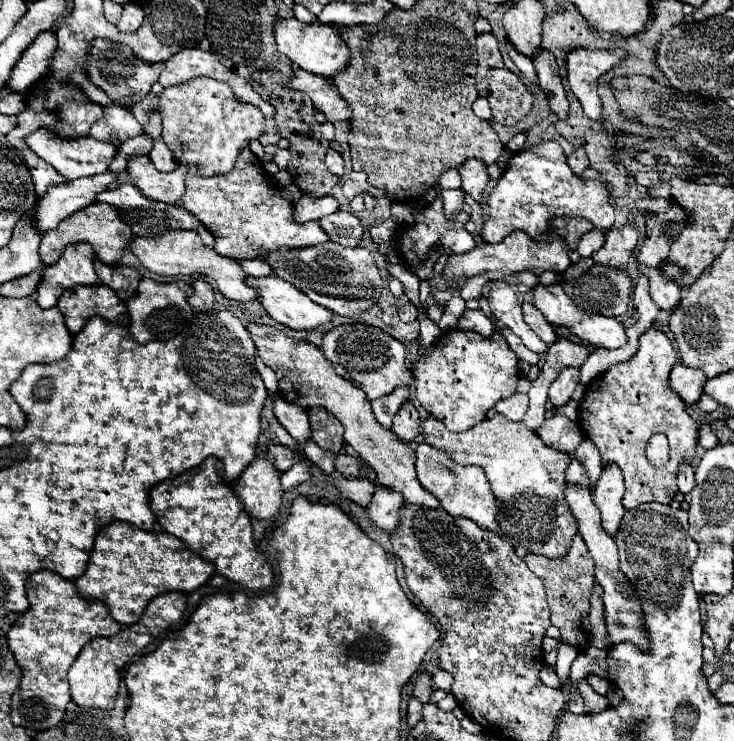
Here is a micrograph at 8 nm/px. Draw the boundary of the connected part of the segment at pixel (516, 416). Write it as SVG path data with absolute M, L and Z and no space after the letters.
M517 392L517 394L509 396L509 398L499 400L499 402L495 404L495 410L497 410L499 414L507 416L507 418L513 420L513 422L521 422L523 416L525 416L525 412L527 412L527 406L529 406L527 394L519 394L519 392Z

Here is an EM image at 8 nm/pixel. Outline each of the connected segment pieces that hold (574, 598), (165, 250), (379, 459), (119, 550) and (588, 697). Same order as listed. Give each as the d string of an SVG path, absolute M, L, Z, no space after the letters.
M581 536L573 538L573 544L569 548L569 552L565 556L559 558L545 558L545 556L537 556L537 554L527 554L525 562L529 566L529 570L533 574L537 574L543 584L545 584L545 592L547 592L547 602L551 608L551 622L553 626L559 628L561 632L561 642L573 644L579 650L585 650L591 646L589 636L591 636L591 628L589 628L589 596L591 596L591 588L595 584L595 576L593 576L593 558L589 556L589 550L585 548L585 542L581 540Z
M171 230L163 236L139 236L135 238L135 242L131 244L133 254L141 260L141 264L149 270L155 272L159 276L193 276L193 274L201 274L211 278L219 292L231 300L239 300L239 302L247 302L247 300L257 300L257 292L253 292L253 288L249 288L249 284L245 284L245 280L249 278L241 264L233 258L225 258L219 256L217 252L213 252L213 248L207 248L199 234L193 230Z
M247 322L245 326L257 346L257 354L277 374L281 396L287 402L299 404L303 408L327 408L335 418L341 420L341 424L345 426L345 442L375 470L379 484L401 492L403 498L411 504L439 508L435 496L429 494L417 480L413 448L401 442L395 432L391 432L389 428L381 428L381 424L373 420L373 410L365 392L361 392L361 388L357 388L355 384L347 384L347 380L341 380L341 376L333 372L333 364L325 360L323 352L315 344L307 340L293 340L277 328L263 326L257 322Z
M113 522L97 534L87 570L75 578L81 598L103 600L119 624L133 624L147 602L165 592L193 592L215 574L213 564L201 560L179 538L167 532L145 532L129 522Z
M579 680L579 682L575 684L575 688L581 692L581 696L583 696L583 700L585 700L585 712L595 714L595 712L601 712L603 708L609 706L609 700L607 700L605 696L597 694L587 680Z

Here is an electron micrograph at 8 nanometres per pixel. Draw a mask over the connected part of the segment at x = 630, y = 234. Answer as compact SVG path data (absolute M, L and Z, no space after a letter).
M627 222L615 230L605 232L603 246L593 254L595 264L607 264L607 266L627 266L629 256L637 244L637 230L635 222Z

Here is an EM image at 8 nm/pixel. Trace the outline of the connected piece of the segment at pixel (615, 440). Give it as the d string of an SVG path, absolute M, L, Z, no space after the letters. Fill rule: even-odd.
M647 328L639 336L639 350L627 362L613 364L607 372L597 376L589 386L579 406L579 424L585 436L595 442L601 452L603 464L615 462L625 478L623 506L637 508L643 502L667 504L677 492L677 466L683 458L695 456L699 428L689 416L687 406L669 388L669 372L677 362L677 352L661 330ZM663 432L669 438L669 462L663 468L655 468L645 458L645 446L649 438Z

